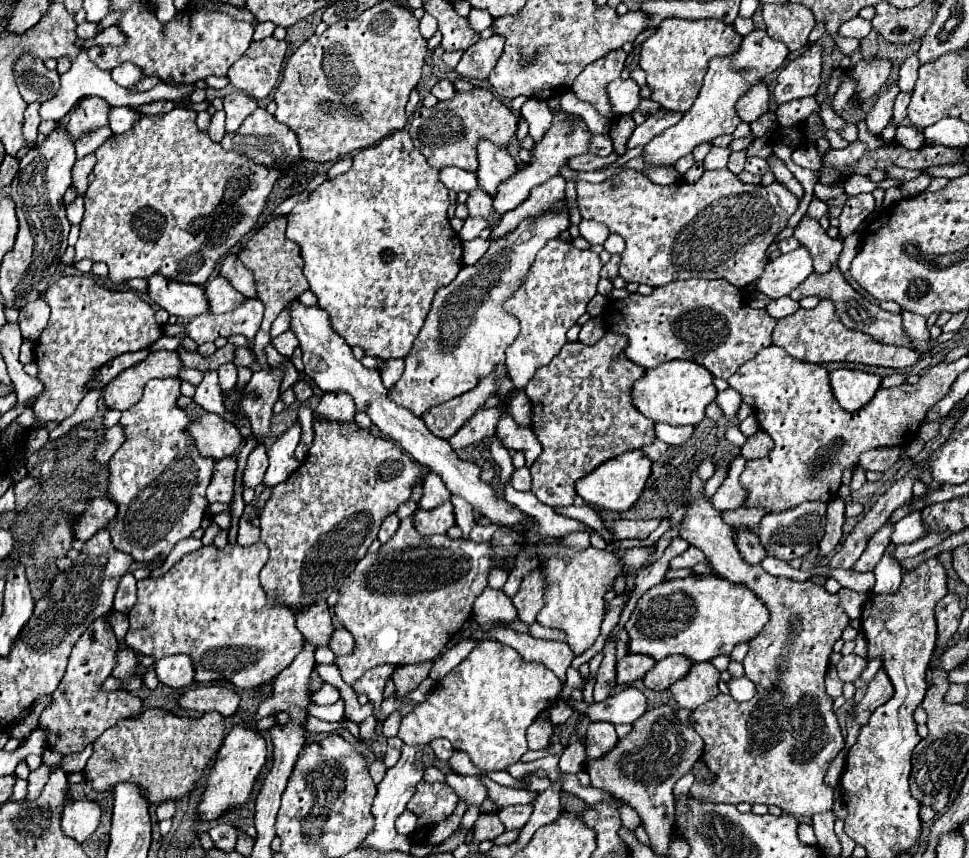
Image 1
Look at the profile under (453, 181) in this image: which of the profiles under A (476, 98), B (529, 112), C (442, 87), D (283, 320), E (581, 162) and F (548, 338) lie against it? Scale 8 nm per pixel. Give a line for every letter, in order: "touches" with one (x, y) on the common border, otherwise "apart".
A: touches (459, 168)
B: apart
C: apart
D: apart
E: apart
F: apart

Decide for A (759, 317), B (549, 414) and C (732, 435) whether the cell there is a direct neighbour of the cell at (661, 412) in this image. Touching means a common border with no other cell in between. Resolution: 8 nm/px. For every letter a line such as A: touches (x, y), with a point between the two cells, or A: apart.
A: touches (687, 360)
B: touches (633, 401)
C: apart

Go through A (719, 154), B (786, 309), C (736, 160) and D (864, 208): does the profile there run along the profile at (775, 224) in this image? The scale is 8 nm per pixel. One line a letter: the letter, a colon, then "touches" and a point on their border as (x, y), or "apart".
A: touches (716, 168)
B: apart
C: touches (731, 171)
D: apart

